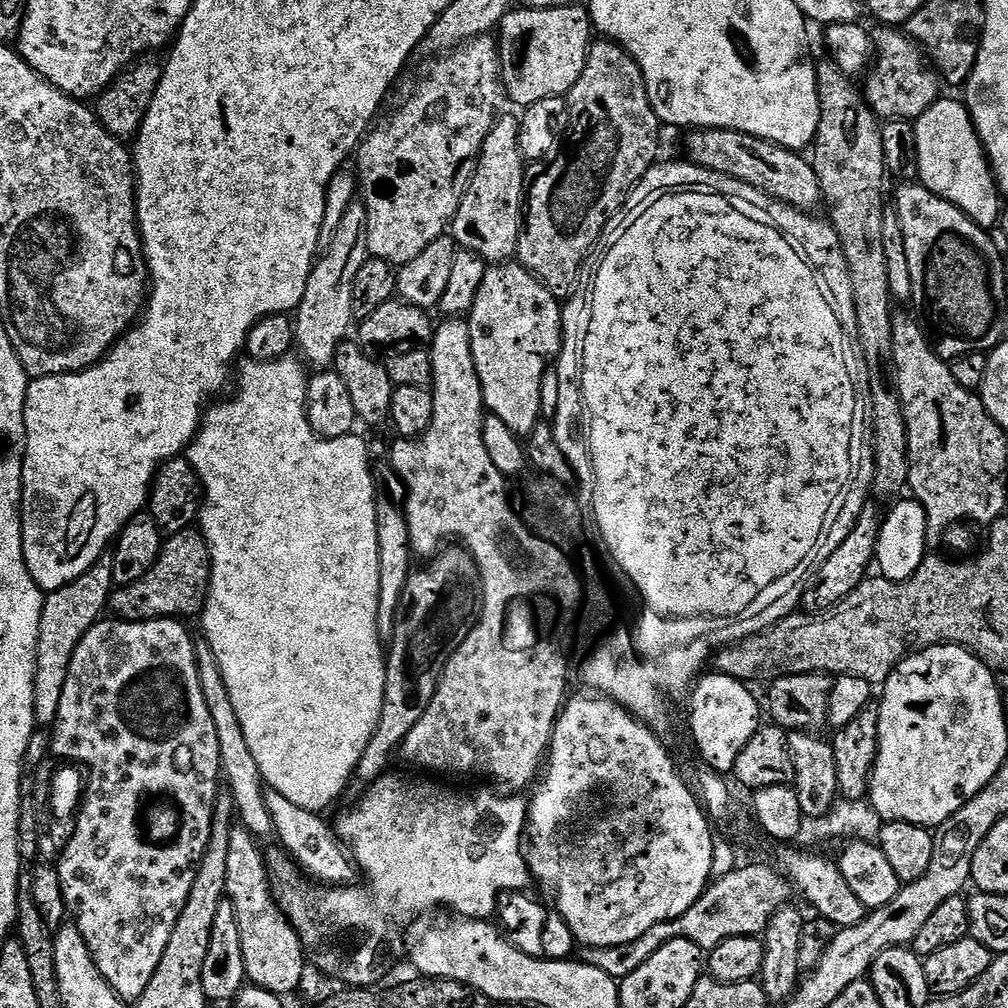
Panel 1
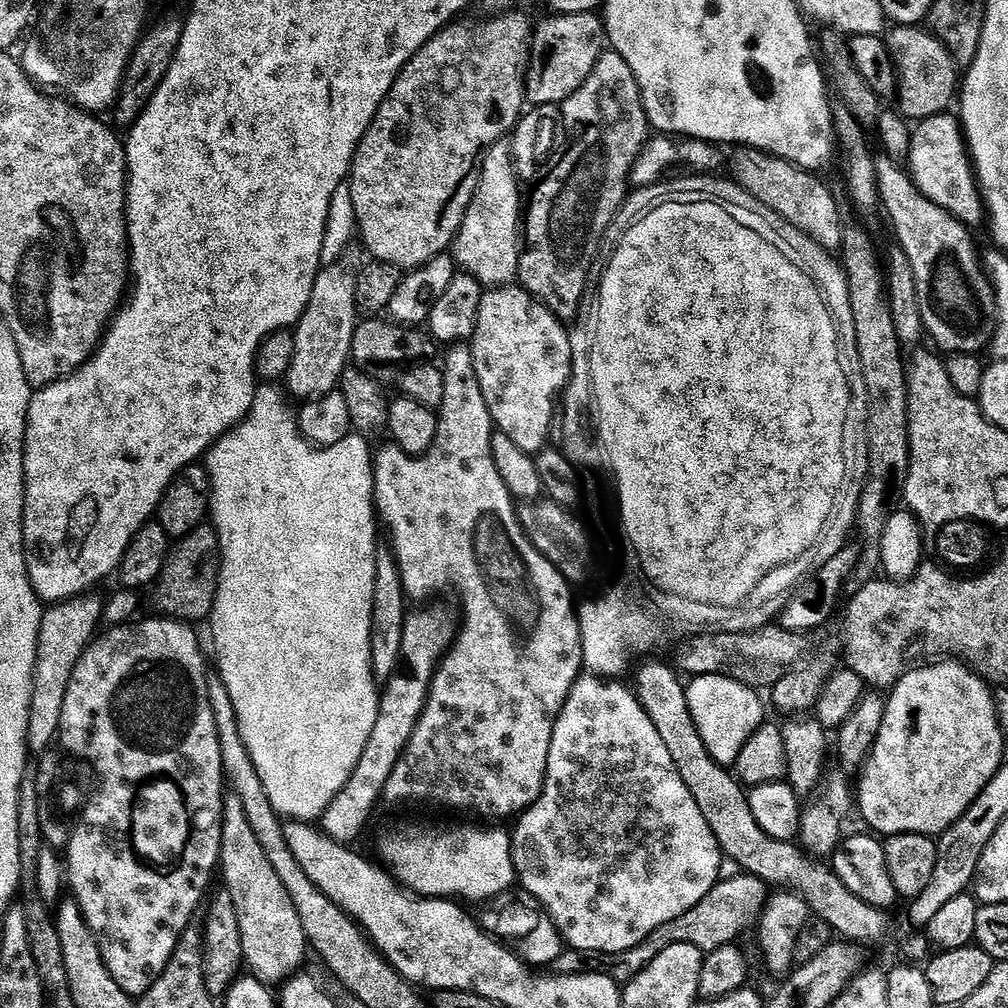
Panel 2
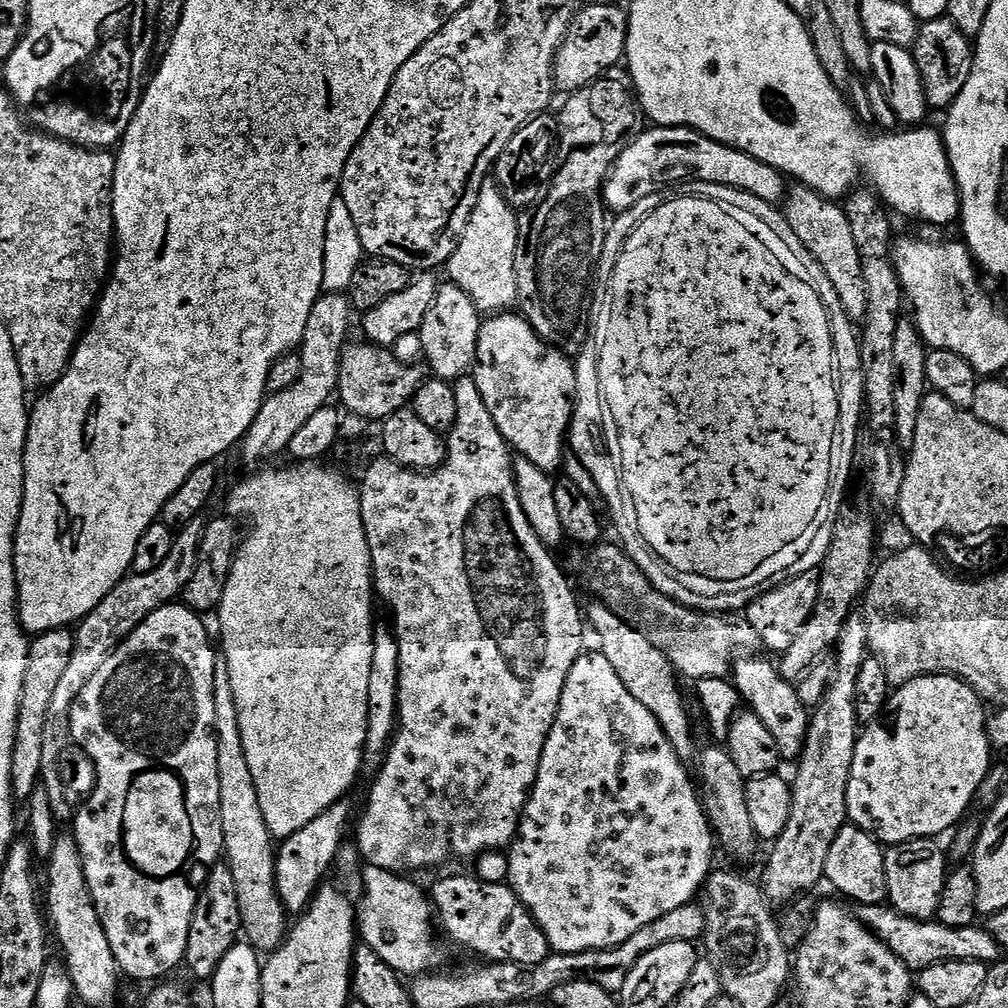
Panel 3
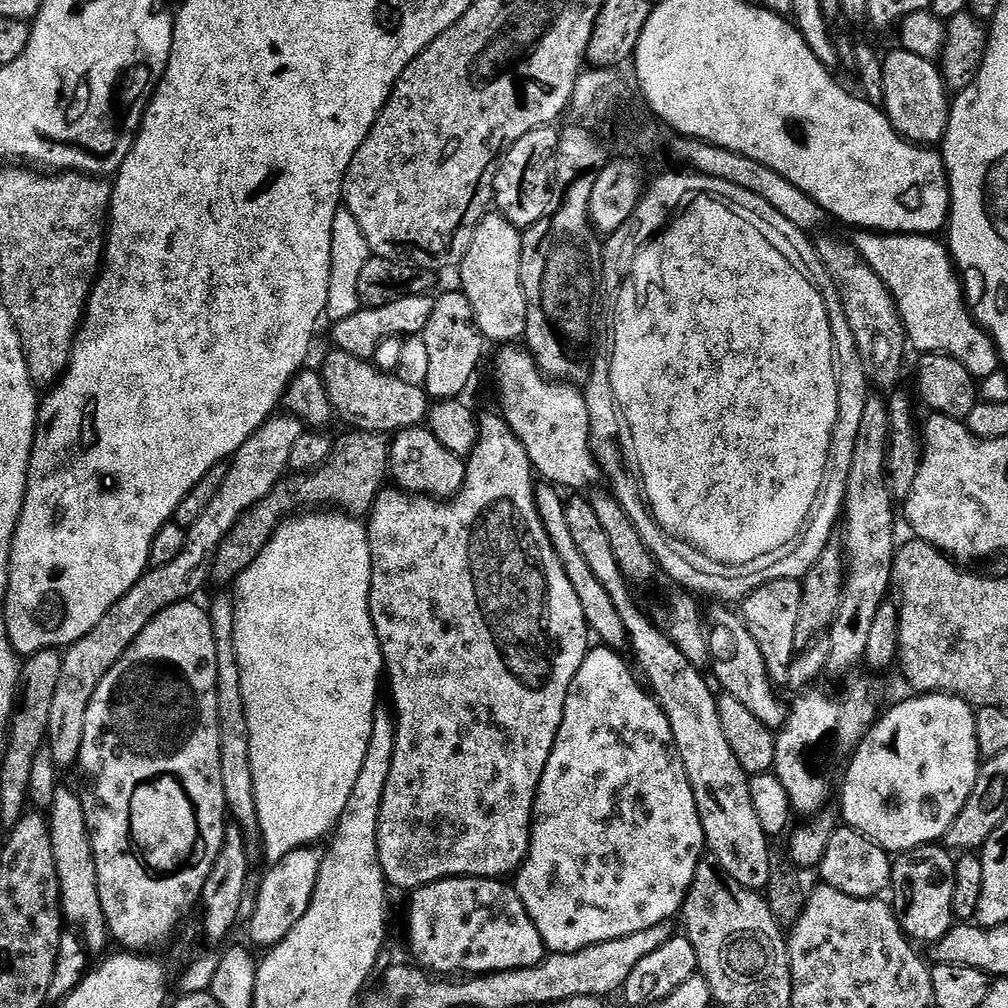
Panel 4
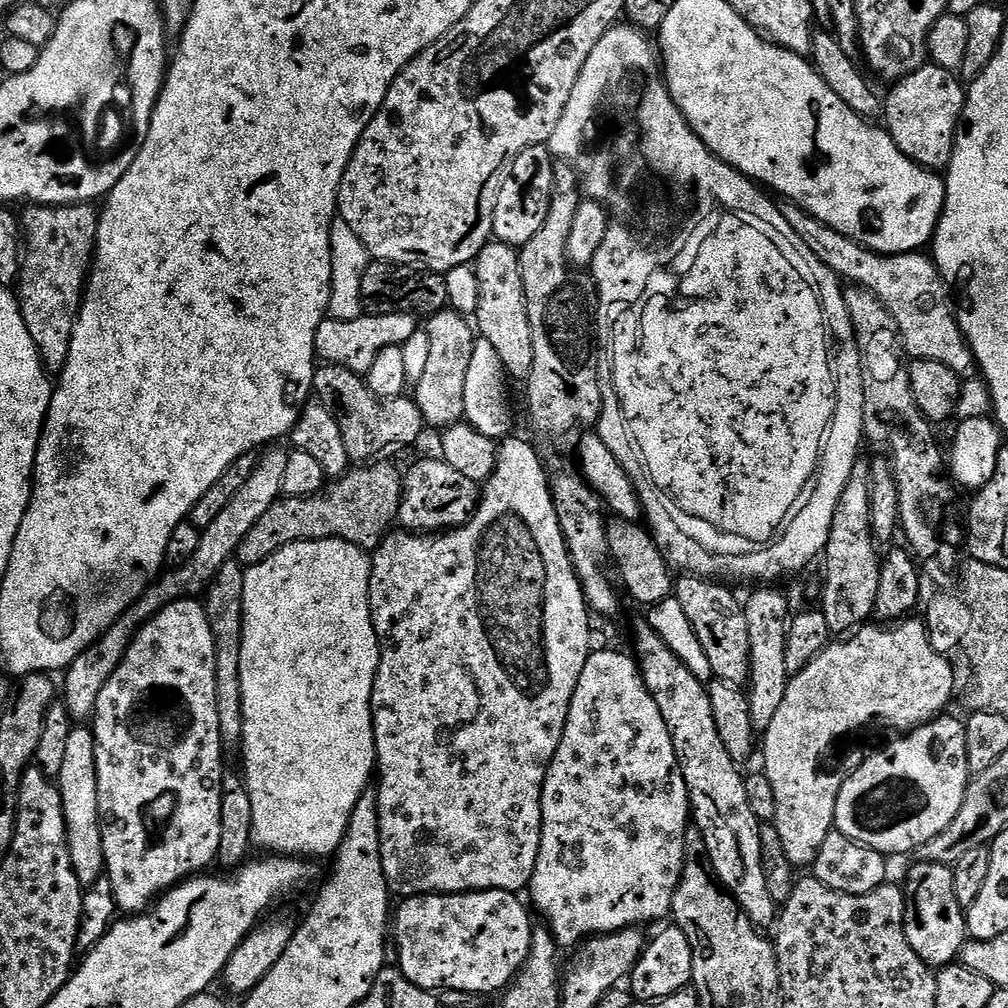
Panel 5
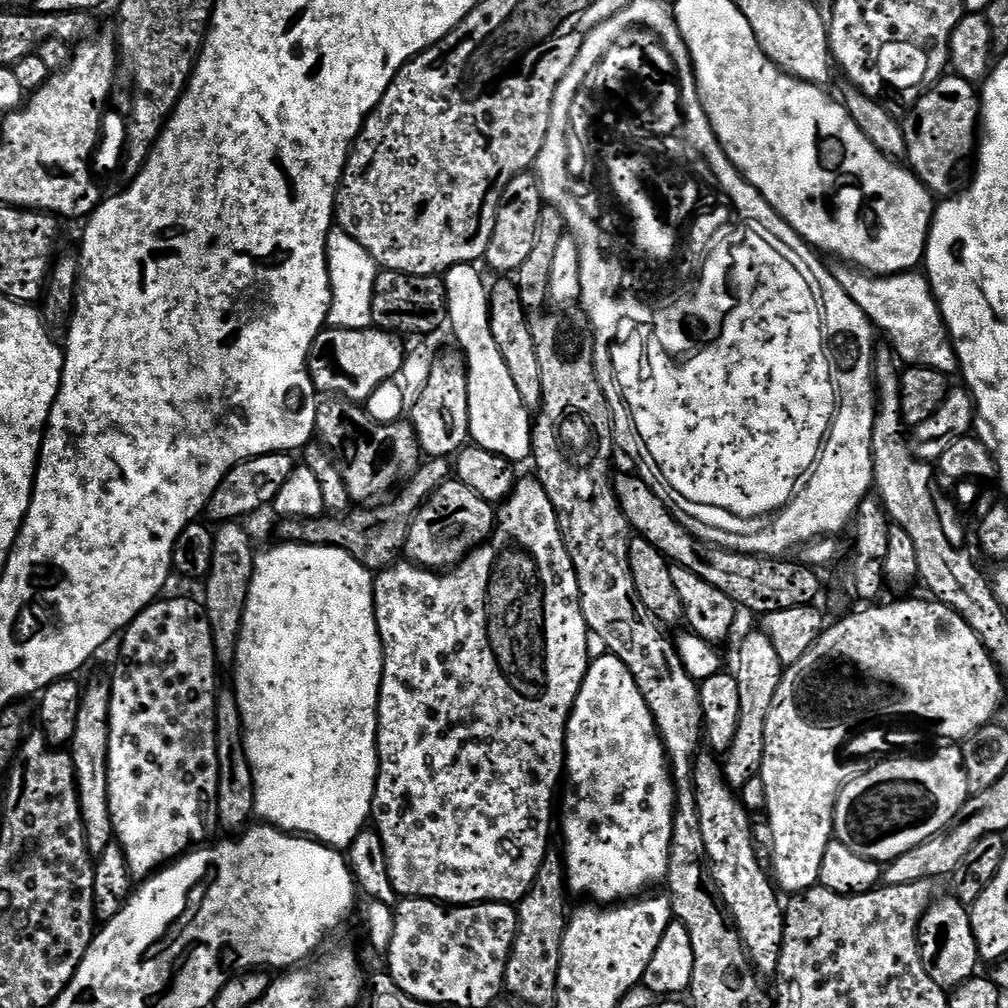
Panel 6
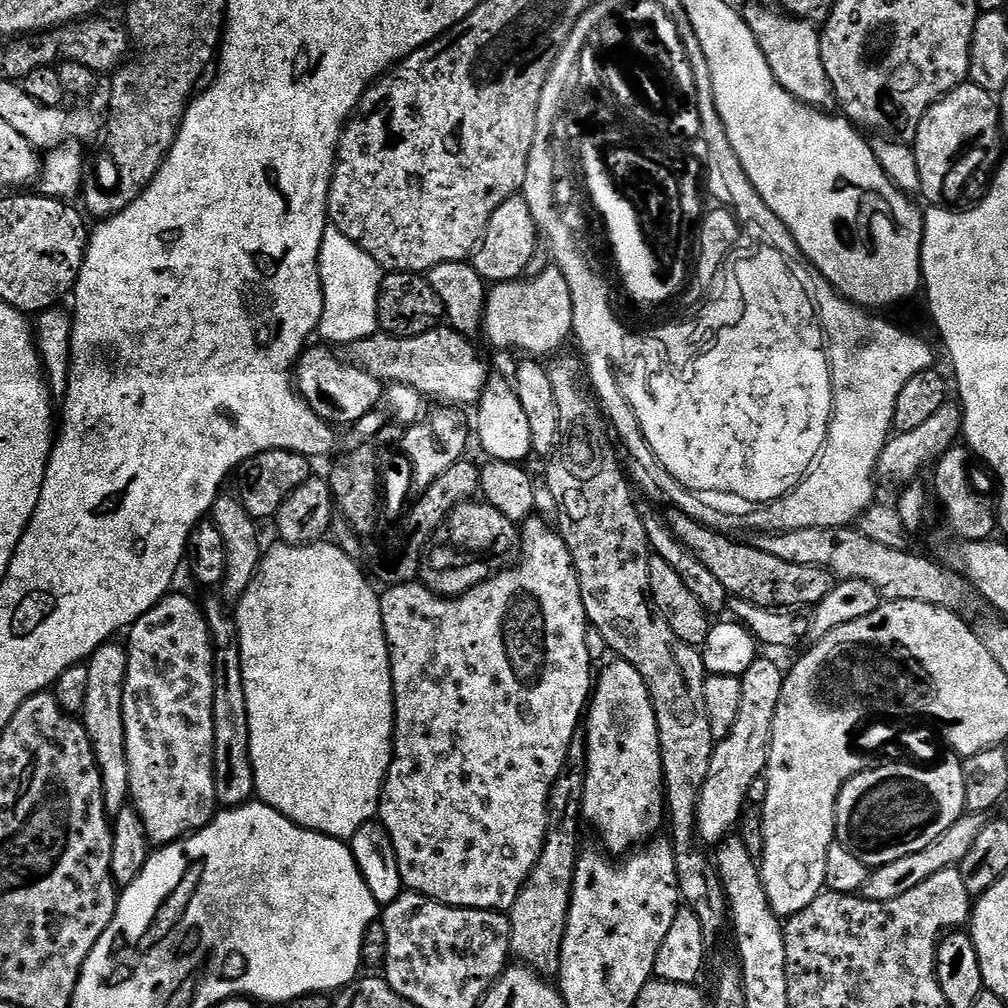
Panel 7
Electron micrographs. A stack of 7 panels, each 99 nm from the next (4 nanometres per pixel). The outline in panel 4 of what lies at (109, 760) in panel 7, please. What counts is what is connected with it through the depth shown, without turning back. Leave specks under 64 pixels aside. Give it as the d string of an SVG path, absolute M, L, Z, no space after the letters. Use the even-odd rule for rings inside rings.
M61 786L58 794L54 794L48 825L54 846L54 864L58 866L60 879L60 909L63 910L65 921L69 925L78 926L78 931L83 936L89 953L96 954L110 944L110 933L102 910L98 866L94 862L92 832L88 828L86 804L83 804L68 789L68 786Z

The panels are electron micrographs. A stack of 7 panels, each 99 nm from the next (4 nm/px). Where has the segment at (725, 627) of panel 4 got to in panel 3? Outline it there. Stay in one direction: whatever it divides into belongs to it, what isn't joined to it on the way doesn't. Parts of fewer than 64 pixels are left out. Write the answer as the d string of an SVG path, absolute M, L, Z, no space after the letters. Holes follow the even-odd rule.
M752 656L749 660L738 660L735 661L730 676L743 701L758 718L762 718L762 726L766 726L766 730L774 734L781 757L785 761L796 759L799 761L801 759L799 756L804 752L804 743L808 740L810 709L802 702L797 685L784 680L779 667L760 656Z

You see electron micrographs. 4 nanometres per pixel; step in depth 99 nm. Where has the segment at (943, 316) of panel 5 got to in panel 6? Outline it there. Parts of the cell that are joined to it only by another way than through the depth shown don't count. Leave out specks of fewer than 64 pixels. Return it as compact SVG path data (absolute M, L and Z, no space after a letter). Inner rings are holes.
M843 262L828 264L828 273L850 294L850 298L865 312L877 329L889 336L891 347L905 365L933 368L952 374L960 367L952 335L940 313L940 304L932 292L927 275L919 271L899 272L893 276L874 276L853 265Z

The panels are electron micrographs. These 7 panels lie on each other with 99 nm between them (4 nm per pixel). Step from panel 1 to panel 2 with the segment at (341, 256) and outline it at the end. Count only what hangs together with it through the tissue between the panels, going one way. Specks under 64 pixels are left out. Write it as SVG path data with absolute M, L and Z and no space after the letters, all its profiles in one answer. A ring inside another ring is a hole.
M348 262L321 267L310 302L294 326L294 362L287 383L316 384L316 396L337 391L344 369L349 367L358 313L354 302L357 269Z

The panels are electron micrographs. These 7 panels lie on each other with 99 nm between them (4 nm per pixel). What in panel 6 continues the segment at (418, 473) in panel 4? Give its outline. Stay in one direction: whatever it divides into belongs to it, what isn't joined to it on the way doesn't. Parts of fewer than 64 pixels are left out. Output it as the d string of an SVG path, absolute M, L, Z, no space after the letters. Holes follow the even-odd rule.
M450 478L416 513L408 536L406 556L413 564L429 570L447 570L460 563L492 535L497 509L486 498L474 494L470 486Z

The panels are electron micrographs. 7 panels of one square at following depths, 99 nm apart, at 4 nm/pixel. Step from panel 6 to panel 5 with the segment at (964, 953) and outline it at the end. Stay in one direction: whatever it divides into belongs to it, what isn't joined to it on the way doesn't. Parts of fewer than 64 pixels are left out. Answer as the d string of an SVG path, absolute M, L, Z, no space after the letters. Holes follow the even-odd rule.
M919 862L908 872L906 892L910 897L910 915L904 929L914 954L933 970L953 963L963 953L969 939L966 910L958 902L954 890L954 871L947 864Z

